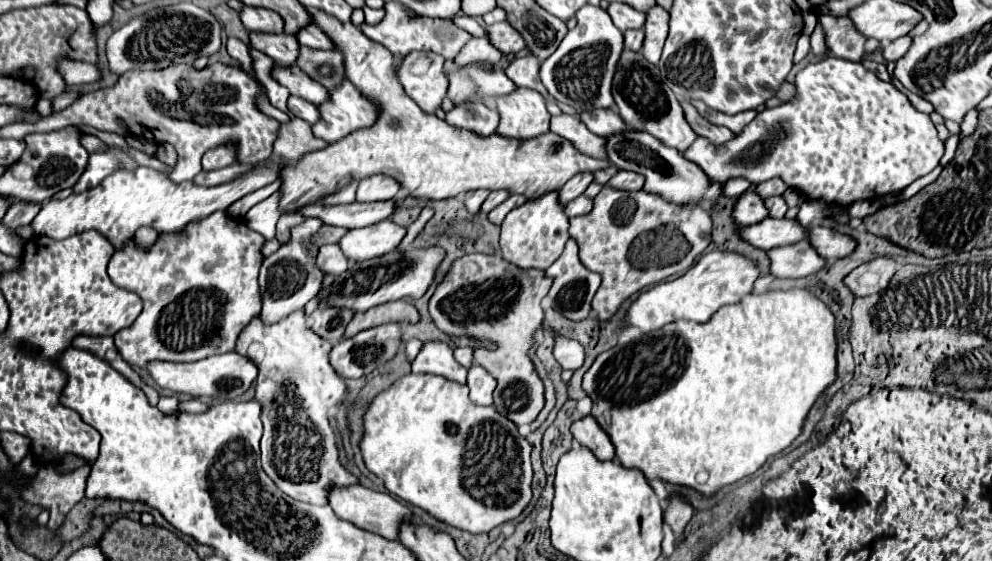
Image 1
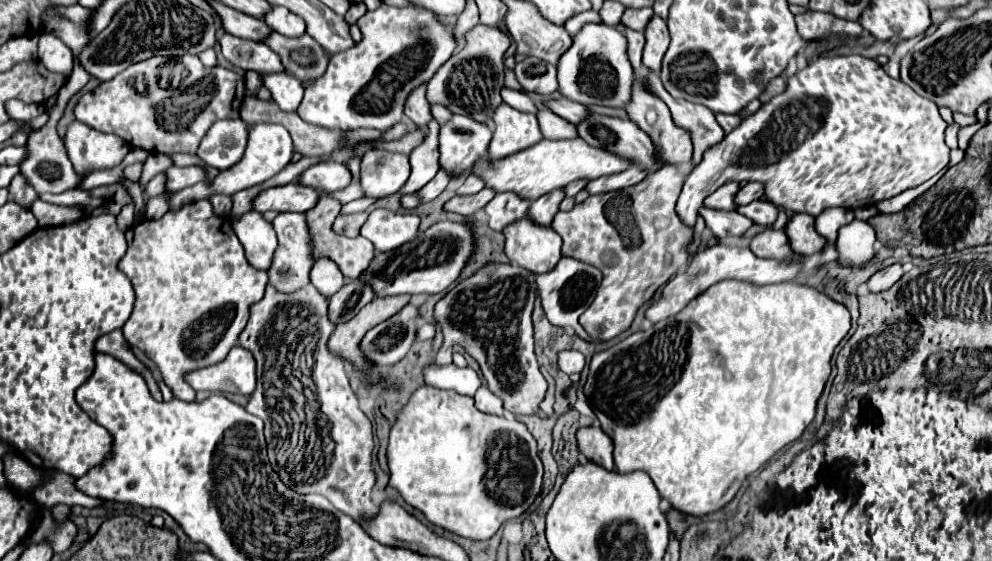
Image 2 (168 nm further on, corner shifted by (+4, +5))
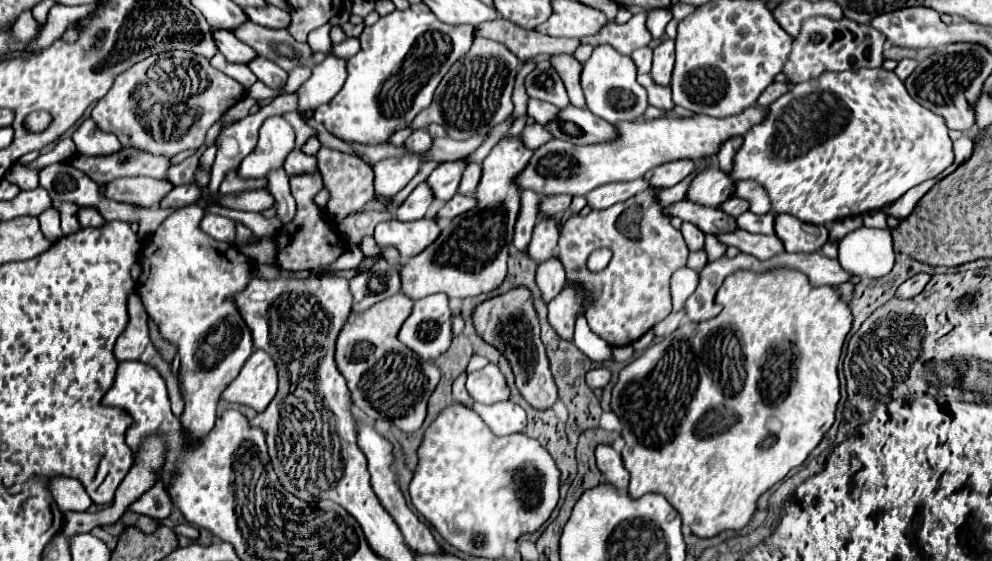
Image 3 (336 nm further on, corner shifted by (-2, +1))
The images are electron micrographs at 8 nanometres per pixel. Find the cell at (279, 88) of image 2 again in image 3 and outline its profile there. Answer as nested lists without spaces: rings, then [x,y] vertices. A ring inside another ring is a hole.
[[[256,56],[254,60],[248,62],[248,68],[258,76],[258,80],[262,80],[268,88],[282,88],[286,84],[286,78],[288,74],[276,66],[274,62],[270,62],[268,58],[262,58],[262,56]]]

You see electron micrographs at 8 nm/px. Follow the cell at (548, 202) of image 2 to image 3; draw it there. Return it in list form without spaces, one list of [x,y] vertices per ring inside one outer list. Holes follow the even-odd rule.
[[[540,218],[534,228],[532,242],[528,246],[528,256],[536,264],[542,264],[556,254],[556,244],[558,244],[556,222],[558,222],[558,218]]]

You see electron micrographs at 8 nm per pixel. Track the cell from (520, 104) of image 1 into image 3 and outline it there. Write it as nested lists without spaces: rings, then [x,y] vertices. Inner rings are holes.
[[[520,138],[500,140],[490,150],[482,162],[482,176],[474,192],[474,198],[478,200],[476,208],[452,220],[434,244],[430,244],[422,254],[410,258],[408,264],[400,268],[402,292],[406,296],[418,300],[444,292],[450,298],[468,298],[488,294],[504,282],[508,250],[520,212],[520,188],[514,180],[526,168],[530,156],[532,150],[526,150]]]

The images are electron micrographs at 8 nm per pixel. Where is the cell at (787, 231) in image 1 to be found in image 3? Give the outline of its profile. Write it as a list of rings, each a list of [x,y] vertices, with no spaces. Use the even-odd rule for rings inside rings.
[[[680,200],[676,204],[662,208],[662,212],[668,218],[678,216],[682,222],[692,222],[704,234],[722,234],[722,232],[736,230],[734,218],[730,218],[728,214],[722,214],[722,210],[718,210],[718,208],[708,208],[708,206],[702,206],[696,202]]]

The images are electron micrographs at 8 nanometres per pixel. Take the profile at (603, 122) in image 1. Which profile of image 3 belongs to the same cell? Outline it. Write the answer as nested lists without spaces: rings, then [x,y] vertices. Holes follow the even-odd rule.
[[[528,100],[528,116],[534,118],[538,124],[550,122],[550,118],[554,118],[554,114],[558,114],[556,106],[550,106],[542,100]]]

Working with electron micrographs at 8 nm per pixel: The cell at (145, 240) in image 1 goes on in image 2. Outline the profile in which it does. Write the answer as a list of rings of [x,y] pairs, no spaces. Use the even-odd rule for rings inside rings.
[[[154,196],[150,198],[148,202],[148,208],[146,208],[146,218],[162,218],[164,214],[168,212],[168,202],[164,202],[162,196]]]

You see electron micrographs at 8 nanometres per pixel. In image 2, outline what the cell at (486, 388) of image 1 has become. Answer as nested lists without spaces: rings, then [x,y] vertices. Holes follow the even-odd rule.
[[[482,384],[478,390],[476,390],[476,394],[474,394],[474,404],[476,404],[476,408],[480,410],[480,412],[486,412],[486,414],[498,414],[498,416],[502,416],[502,402],[500,402],[500,398],[496,398],[488,388],[486,388],[486,384]]]

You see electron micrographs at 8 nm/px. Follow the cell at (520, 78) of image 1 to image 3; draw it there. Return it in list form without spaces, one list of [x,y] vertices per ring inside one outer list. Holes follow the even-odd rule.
[[[536,68],[530,74],[530,78],[526,78],[526,92],[530,98],[550,102],[558,108],[566,108],[570,104],[564,82],[554,68],[550,68],[550,70]]]

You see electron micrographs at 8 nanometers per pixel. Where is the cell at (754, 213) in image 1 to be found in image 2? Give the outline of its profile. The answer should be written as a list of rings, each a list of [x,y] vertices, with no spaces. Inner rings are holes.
[[[736,182],[724,184],[704,200],[704,206],[712,210],[738,210],[738,204],[736,204],[738,190],[740,190],[740,184]]]

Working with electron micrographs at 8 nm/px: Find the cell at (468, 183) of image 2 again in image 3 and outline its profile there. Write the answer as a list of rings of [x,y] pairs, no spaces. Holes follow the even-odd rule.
[[[468,164],[462,172],[462,178],[460,178],[460,186],[458,186],[458,192],[460,194],[474,194],[474,186],[478,186],[478,178],[480,178],[480,164]]]

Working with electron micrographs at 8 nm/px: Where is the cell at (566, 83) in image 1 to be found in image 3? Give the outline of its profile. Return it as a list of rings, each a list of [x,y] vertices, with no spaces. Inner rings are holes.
[[[608,44],[596,46],[590,60],[584,64],[582,88],[584,88],[588,110],[610,124],[636,122],[644,116],[648,108],[648,96],[646,96],[646,90],[636,82],[636,70],[634,70],[632,58],[620,54]]]

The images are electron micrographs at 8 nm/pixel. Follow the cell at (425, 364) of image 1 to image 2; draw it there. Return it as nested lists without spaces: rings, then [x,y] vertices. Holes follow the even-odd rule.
[[[430,364],[424,366],[422,370],[426,384],[436,386],[436,388],[450,388],[456,390],[460,394],[468,394],[472,396],[476,392],[476,388],[482,384],[480,376],[472,370],[472,368],[458,368],[456,364],[448,364],[448,366],[438,366],[438,364]]]

